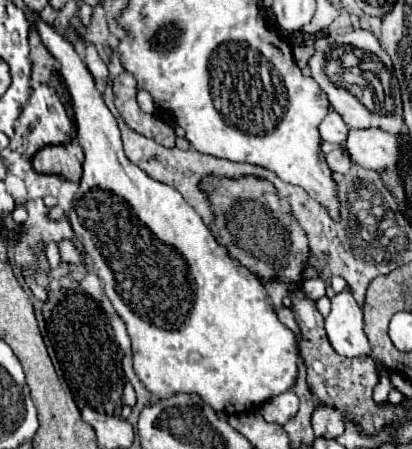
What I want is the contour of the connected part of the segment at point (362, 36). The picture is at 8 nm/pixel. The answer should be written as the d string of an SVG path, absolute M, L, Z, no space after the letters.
M355 29L355 31L349 31L345 35L335 35L335 43L345 43L345 45L353 45L355 49L369 51L369 53L377 55L385 63L385 67L389 71L393 71L393 65L391 65L389 55L381 49L377 37L373 33L369 33L369 31L365 31L365 29Z

